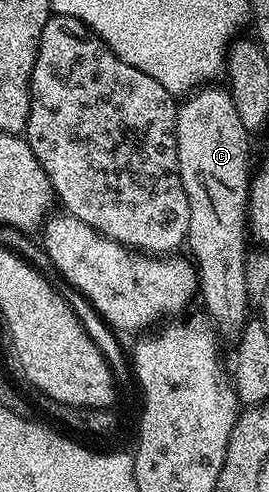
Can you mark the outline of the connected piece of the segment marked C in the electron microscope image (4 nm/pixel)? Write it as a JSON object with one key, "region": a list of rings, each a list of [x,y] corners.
{"region":[[[204,84],[191,91],[178,103],[175,112],[175,139],[177,140],[177,164],[185,196],[189,200],[189,228],[186,249],[197,271],[197,290],[203,294],[206,315],[217,327],[218,333],[238,335],[249,317],[247,305],[247,200],[251,193],[253,165],[251,166],[251,142],[249,131],[237,116],[237,104],[233,104],[231,91],[219,84]]]}

